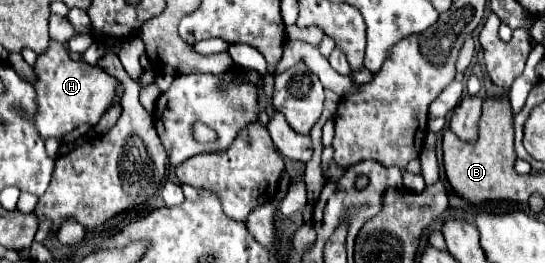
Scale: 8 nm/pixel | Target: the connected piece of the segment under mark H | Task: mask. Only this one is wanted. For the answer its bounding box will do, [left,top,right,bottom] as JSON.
[35,41,119,143]

